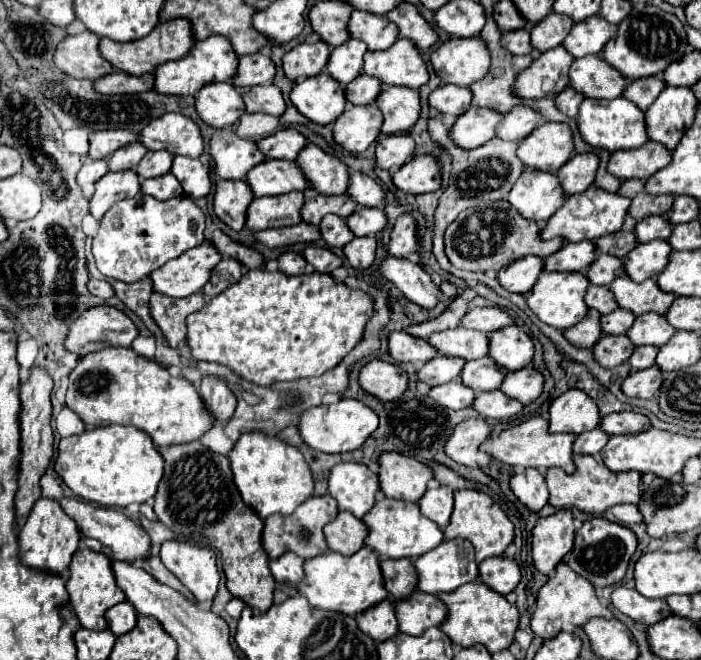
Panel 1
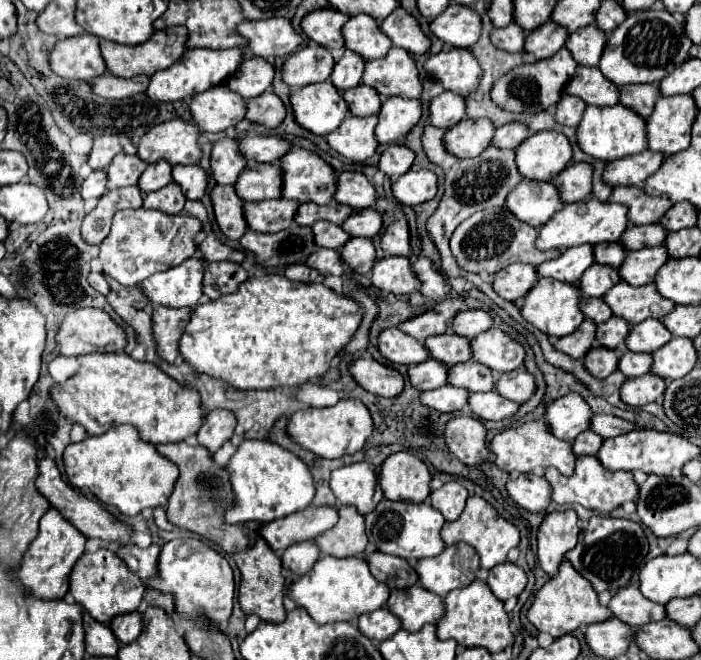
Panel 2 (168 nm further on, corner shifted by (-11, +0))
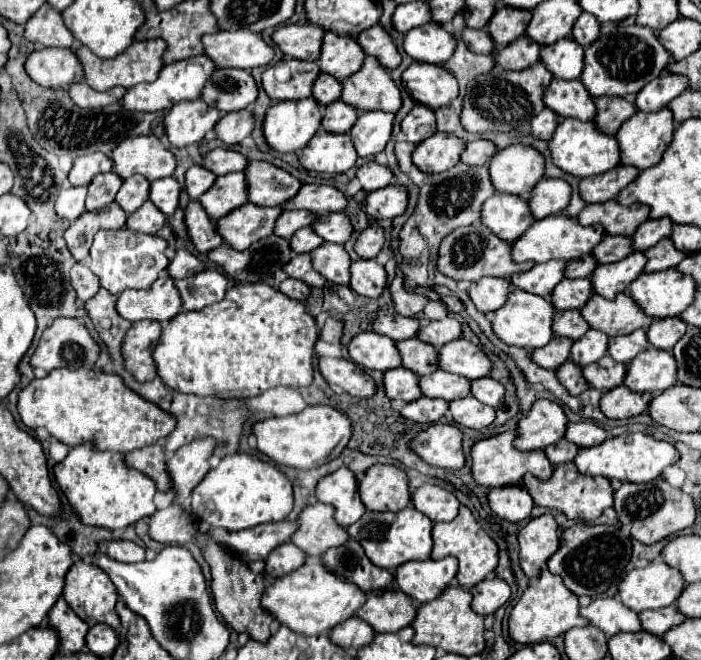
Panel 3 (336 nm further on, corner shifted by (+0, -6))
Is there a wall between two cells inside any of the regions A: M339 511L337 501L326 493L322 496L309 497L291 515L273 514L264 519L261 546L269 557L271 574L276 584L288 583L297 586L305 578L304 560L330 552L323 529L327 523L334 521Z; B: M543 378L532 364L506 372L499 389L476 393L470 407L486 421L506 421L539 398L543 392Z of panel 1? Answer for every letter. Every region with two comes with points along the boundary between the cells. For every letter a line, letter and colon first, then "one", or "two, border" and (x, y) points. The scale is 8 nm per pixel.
A: two, border (304, 559), (295, 552), (287, 550), (270, 560)
B: two, border (498, 389), (506, 396), (518, 400), (525, 407)

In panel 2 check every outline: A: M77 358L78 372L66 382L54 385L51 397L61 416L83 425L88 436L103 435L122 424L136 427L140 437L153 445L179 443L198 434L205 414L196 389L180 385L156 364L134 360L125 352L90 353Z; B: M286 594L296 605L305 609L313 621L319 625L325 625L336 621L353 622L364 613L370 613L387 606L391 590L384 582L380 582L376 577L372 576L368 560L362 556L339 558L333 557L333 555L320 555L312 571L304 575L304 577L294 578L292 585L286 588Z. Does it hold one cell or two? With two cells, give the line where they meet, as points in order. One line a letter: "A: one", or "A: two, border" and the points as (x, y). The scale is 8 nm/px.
A: one
B: one

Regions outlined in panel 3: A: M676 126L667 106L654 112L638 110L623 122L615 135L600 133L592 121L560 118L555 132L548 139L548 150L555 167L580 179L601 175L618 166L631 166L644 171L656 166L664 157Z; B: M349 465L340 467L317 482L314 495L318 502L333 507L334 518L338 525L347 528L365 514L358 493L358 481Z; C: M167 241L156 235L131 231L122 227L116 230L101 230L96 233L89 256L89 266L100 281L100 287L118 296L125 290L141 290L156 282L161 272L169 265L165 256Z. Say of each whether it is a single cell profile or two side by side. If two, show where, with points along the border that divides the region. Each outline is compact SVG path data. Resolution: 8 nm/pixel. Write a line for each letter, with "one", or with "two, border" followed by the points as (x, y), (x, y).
A: two, border (614, 135), (619, 148), (620, 165)
B: one
C: one

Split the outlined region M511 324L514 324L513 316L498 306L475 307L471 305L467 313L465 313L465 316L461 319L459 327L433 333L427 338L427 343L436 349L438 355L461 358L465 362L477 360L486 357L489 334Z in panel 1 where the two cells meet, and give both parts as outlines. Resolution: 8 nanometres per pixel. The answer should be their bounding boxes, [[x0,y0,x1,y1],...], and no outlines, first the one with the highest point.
[[460,305,514,336],[427,326,488,362]]

